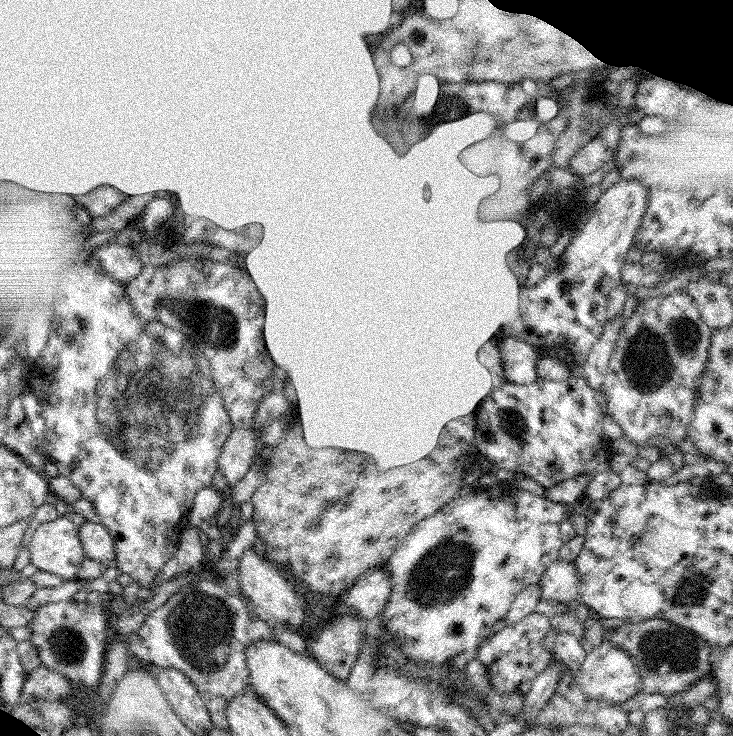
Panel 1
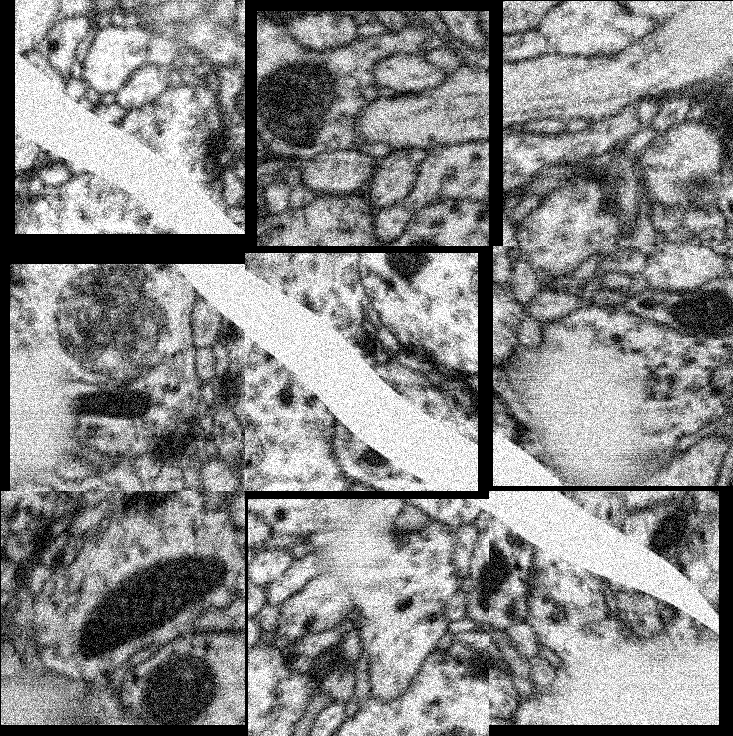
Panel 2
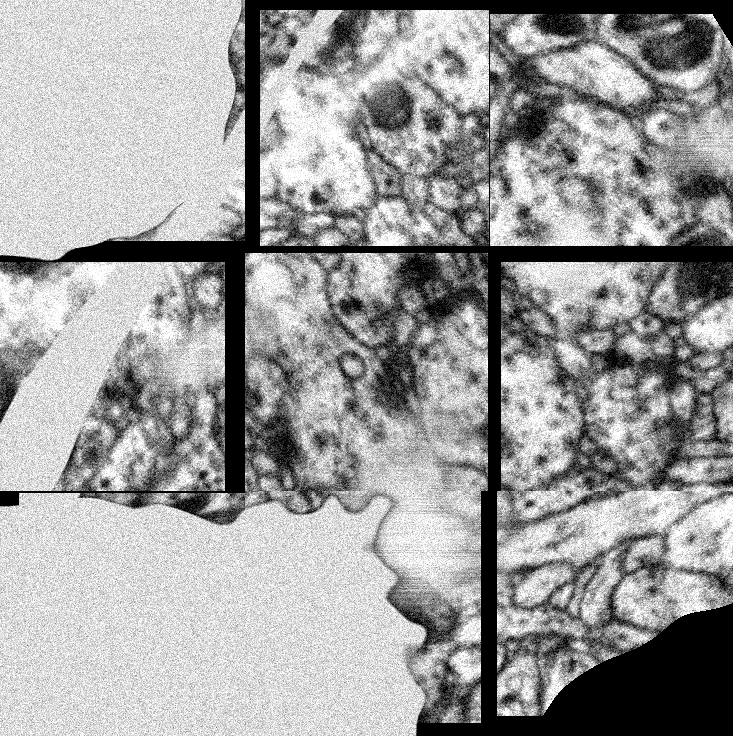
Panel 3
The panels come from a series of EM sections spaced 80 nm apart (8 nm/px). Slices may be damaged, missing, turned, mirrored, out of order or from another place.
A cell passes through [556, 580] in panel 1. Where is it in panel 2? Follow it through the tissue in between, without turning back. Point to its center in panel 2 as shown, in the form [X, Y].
[554, 304]

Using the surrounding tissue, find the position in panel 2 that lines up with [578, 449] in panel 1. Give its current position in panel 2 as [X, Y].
[500, 426]

